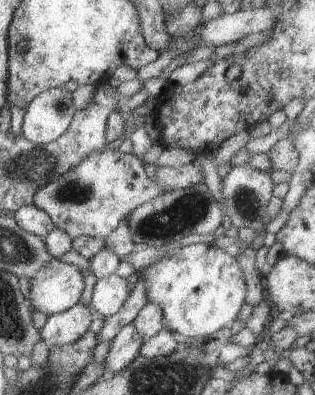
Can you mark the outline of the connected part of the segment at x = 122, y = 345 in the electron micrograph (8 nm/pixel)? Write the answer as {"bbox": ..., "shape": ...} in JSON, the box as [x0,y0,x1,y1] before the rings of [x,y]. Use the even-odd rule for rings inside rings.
{"bbox":[104,323,143,377],"shape":[[[130,323],[126,327],[122,327],[116,337],[111,340],[108,357],[104,361],[107,368],[104,377],[110,377],[123,371],[139,355],[139,349],[143,345],[143,337],[134,331],[136,329]]]}

